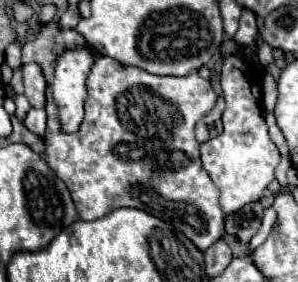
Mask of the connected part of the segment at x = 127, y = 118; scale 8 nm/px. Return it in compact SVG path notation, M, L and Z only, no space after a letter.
M99 55L89 73L87 89L89 99L85 103L85 119L77 133L61 133L57 109L49 97L49 89L45 107L49 121L45 135L47 151L43 157L71 191L79 219L95 221L117 207L135 207L173 225L177 231L185 233L185 237L191 239L199 251L207 251L225 235L225 219L219 207L219 189L213 185L211 177L201 165L199 143L195 139L195 123L217 103L217 95L211 83L201 79L197 73L187 77L159 77L139 67L121 65L111 57Z

